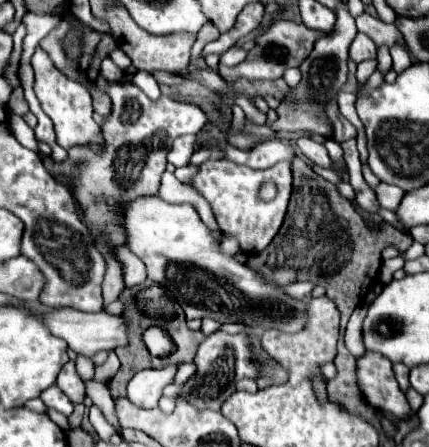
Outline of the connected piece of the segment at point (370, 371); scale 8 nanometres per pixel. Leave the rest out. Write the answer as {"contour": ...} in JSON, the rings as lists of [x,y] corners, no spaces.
{"contour":[[[365,351],[363,357],[357,357],[357,385],[373,409],[389,411],[401,421],[411,417],[413,411],[395,381],[391,361],[381,353]]]}

